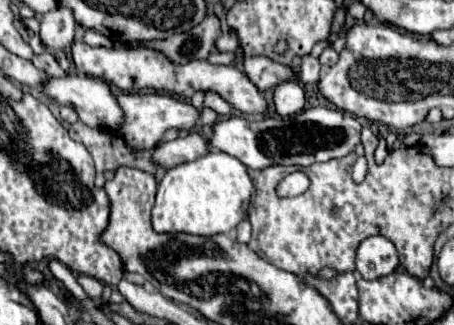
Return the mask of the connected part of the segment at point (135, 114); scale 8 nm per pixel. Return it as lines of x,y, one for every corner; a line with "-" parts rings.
118,92
116,94
124,114
126,114
126,122
122,126
122,136
126,138
126,142
134,142
134,146
138,148
150,148
156,146
164,132
170,128
176,128
180,132
188,132
196,126
198,118
200,118
200,110
194,108
192,104
180,102
168,94
126,94
126,92

